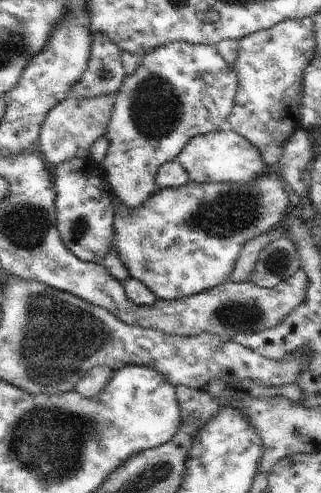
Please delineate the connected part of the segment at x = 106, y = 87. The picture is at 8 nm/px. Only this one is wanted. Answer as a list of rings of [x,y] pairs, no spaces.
[[[95,33],[91,56],[84,75],[71,87],[68,96],[92,99],[116,94],[127,74],[120,61],[121,49],[105,33]]]

